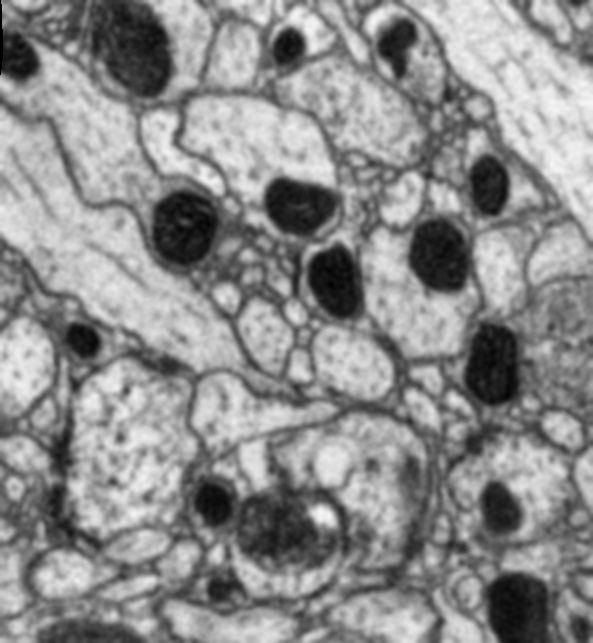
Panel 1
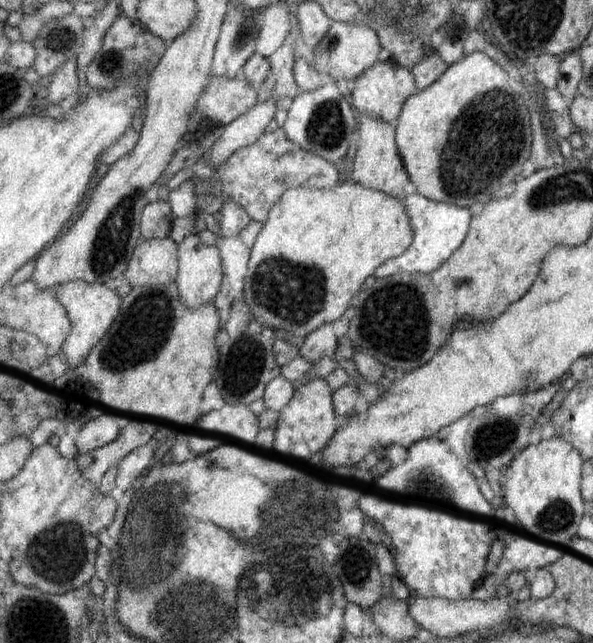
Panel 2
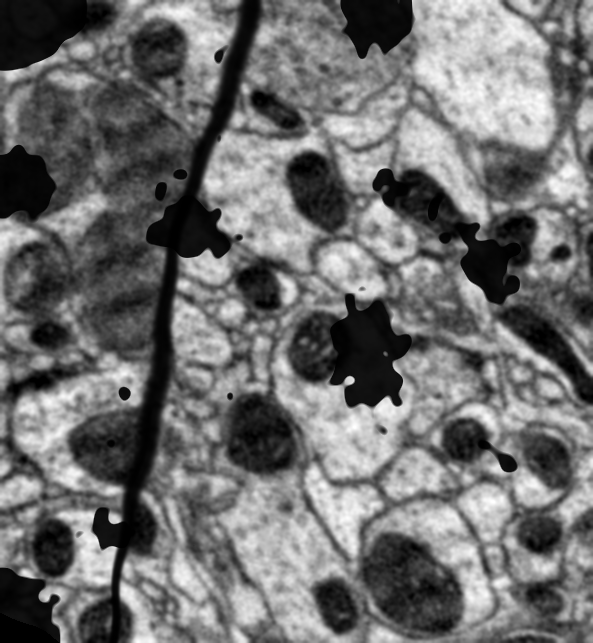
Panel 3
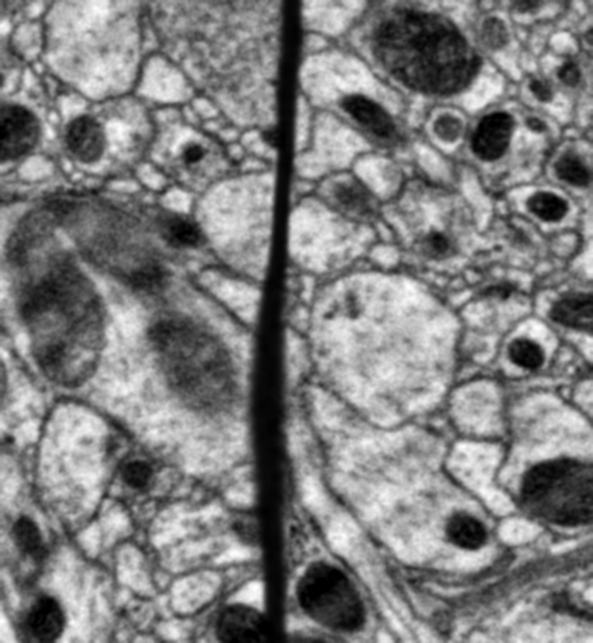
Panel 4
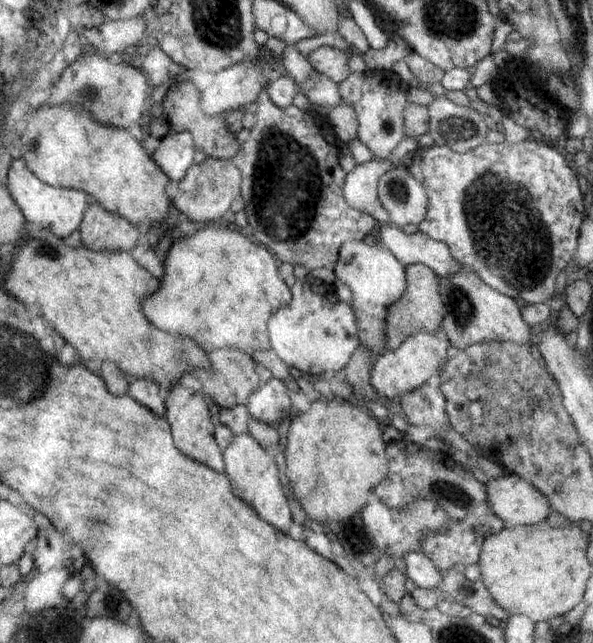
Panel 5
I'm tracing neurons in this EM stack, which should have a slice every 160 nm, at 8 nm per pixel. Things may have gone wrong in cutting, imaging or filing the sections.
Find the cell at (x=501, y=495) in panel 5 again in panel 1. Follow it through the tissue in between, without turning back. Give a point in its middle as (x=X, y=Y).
(x=559, y=427)

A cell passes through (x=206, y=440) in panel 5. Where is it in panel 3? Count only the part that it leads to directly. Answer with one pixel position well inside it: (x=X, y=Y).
(x=197, y=338)

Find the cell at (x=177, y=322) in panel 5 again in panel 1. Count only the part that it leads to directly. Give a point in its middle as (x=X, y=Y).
(x=275, y=161)

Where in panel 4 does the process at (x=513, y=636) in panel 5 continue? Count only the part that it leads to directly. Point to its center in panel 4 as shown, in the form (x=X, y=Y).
(x=26, y=40)

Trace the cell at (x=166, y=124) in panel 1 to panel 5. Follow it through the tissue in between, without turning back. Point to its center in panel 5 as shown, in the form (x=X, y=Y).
(x=57, y=209)

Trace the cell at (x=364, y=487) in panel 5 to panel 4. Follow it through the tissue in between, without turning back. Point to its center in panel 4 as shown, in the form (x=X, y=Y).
(x=264, y=225)

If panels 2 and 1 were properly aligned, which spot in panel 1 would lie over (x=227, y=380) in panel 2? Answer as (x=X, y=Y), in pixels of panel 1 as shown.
(x=348, y=307)

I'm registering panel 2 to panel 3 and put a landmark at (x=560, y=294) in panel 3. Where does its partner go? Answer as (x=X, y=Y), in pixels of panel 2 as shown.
(x=163, y=94)

